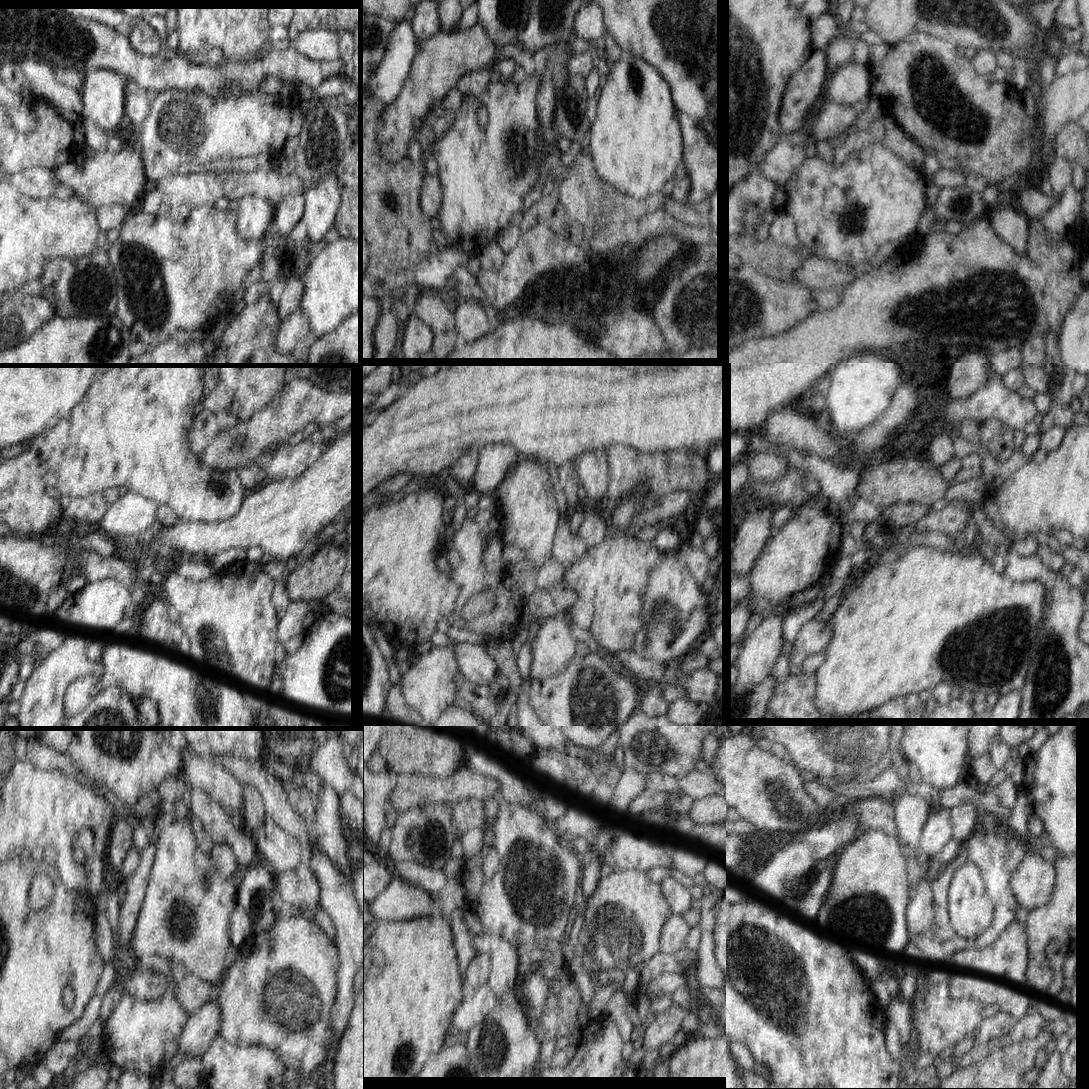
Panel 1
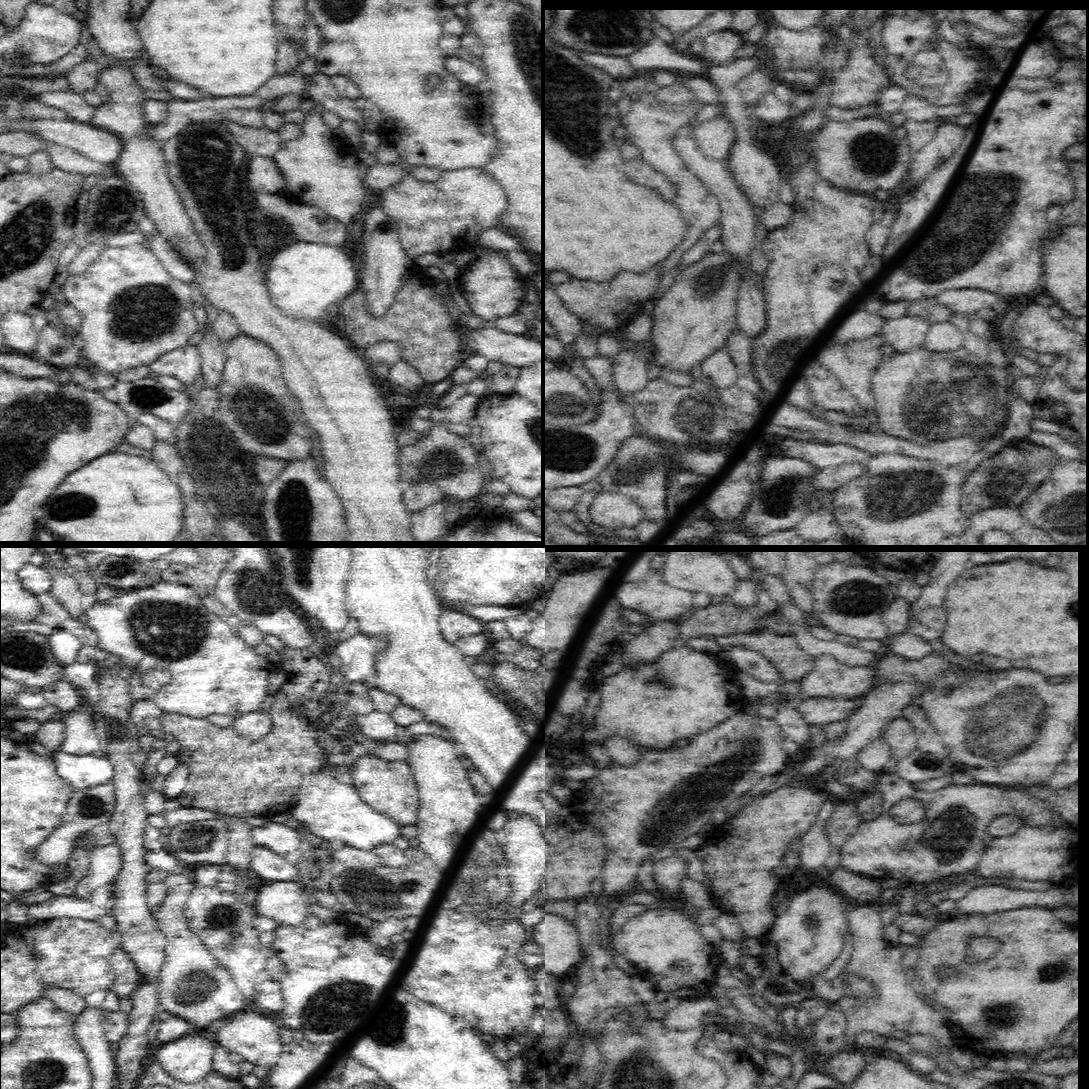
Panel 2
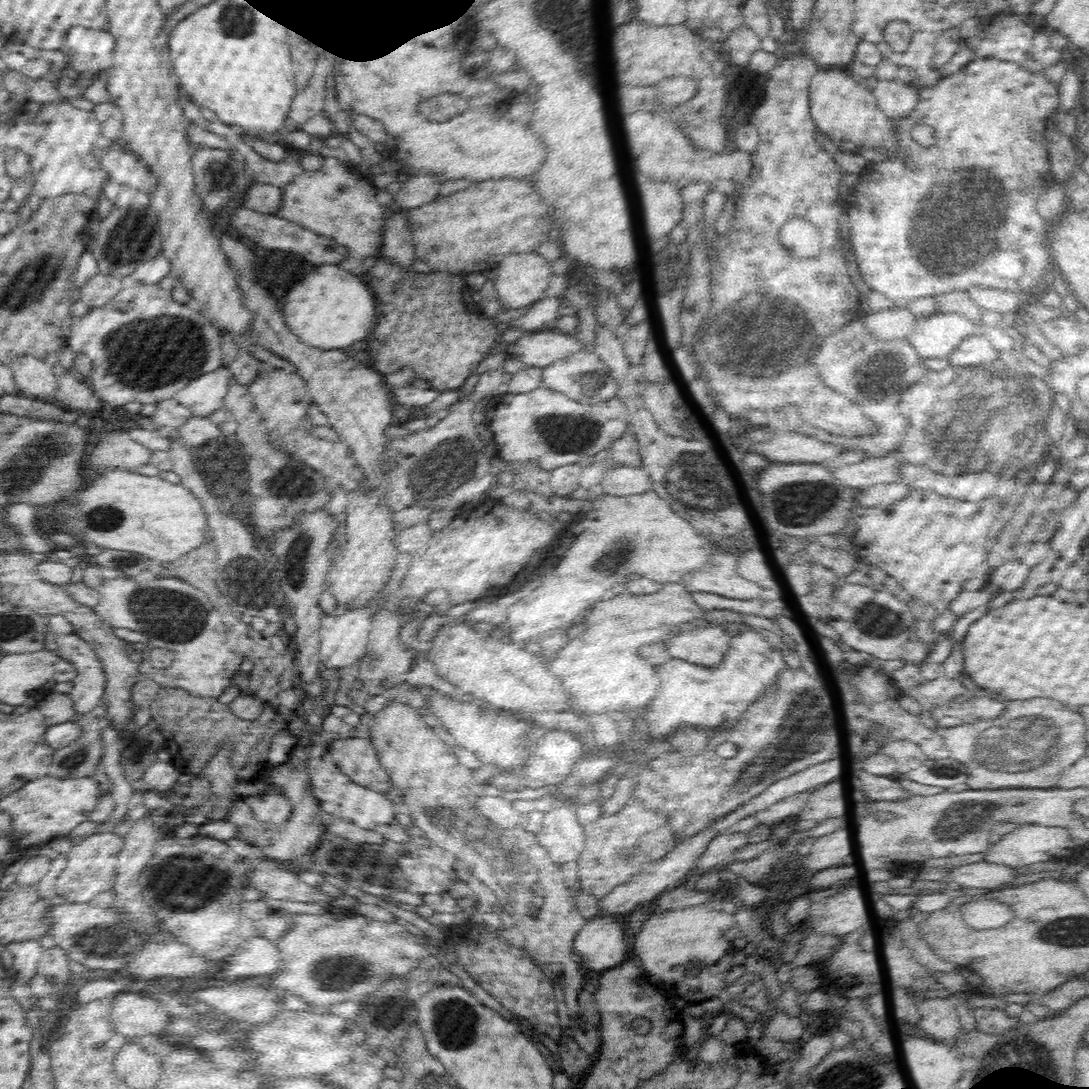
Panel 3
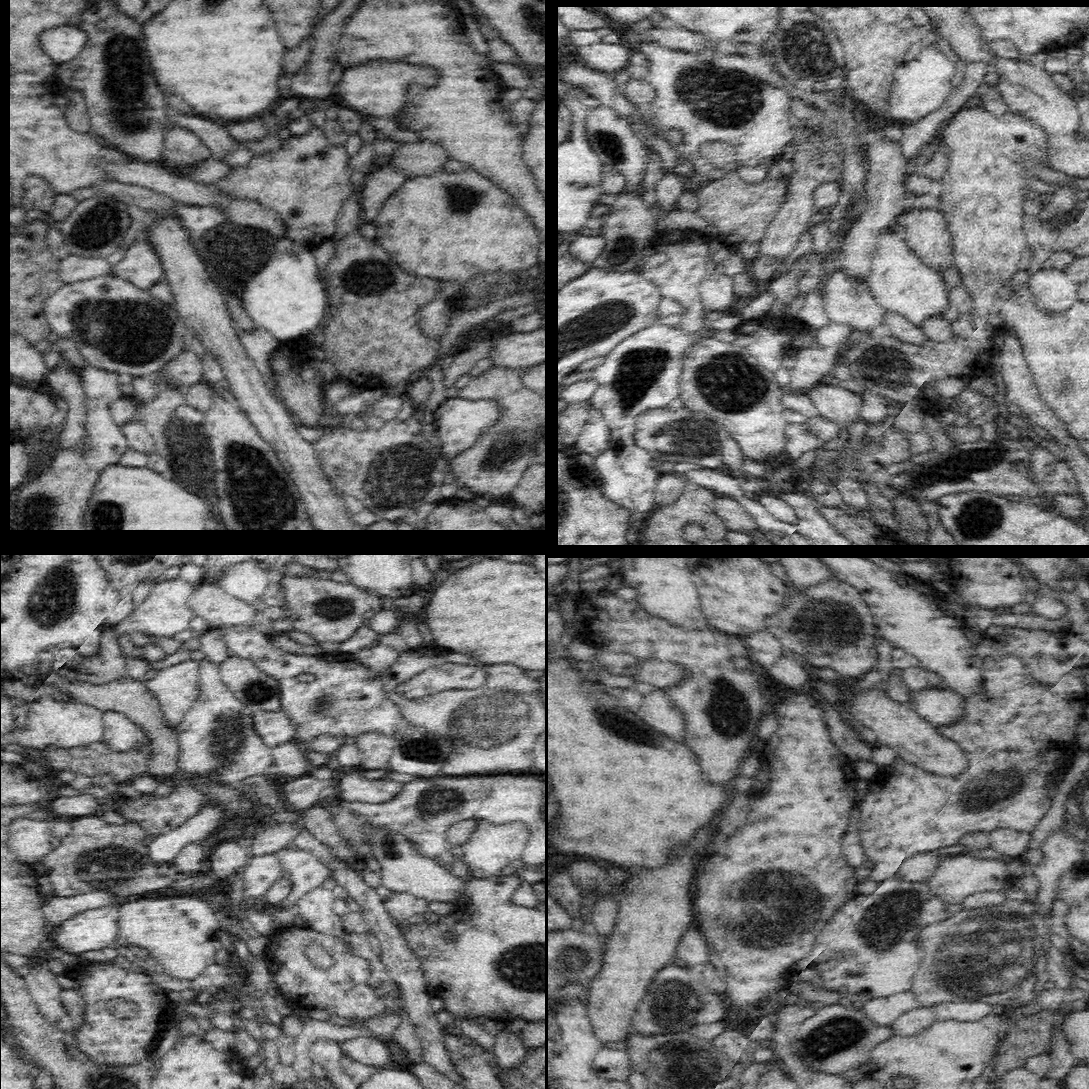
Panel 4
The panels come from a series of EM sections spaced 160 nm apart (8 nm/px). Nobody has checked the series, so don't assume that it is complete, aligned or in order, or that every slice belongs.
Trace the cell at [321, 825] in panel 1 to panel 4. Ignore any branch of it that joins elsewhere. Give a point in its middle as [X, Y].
[274, 728]

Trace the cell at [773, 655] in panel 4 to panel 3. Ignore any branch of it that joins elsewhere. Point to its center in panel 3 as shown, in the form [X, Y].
[742, 45]

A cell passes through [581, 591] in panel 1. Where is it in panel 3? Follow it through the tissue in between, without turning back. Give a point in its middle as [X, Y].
[538, 425]

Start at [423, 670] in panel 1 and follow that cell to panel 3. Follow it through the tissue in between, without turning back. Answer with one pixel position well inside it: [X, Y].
[722, 579]

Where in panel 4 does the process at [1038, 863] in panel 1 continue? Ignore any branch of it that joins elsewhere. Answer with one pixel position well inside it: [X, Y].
[804, 568]

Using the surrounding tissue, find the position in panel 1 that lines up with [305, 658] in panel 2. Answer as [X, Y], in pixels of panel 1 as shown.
[481, 278]

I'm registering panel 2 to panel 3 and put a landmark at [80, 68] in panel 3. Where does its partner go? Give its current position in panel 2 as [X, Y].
[53, 57]

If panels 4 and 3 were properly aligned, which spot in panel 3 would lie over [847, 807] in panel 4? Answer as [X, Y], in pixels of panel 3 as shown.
[832, 222]

